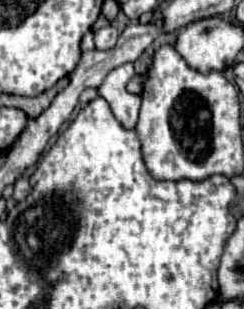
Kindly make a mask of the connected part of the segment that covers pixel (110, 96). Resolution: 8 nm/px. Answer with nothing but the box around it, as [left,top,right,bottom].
[97,64,141,128]

